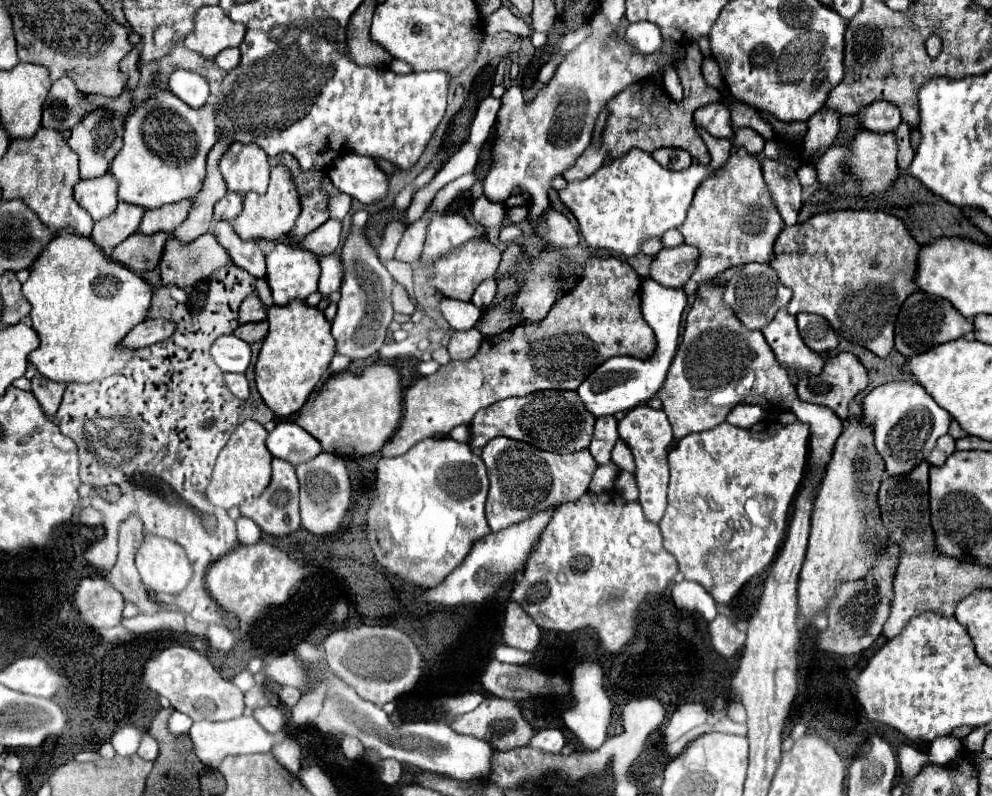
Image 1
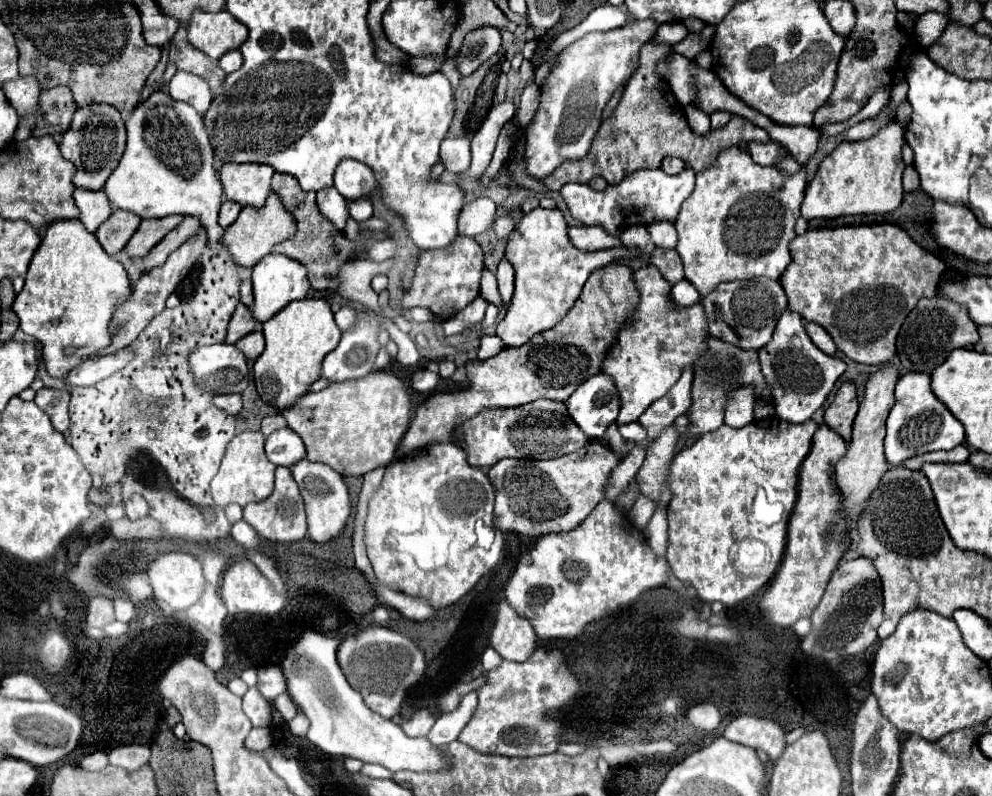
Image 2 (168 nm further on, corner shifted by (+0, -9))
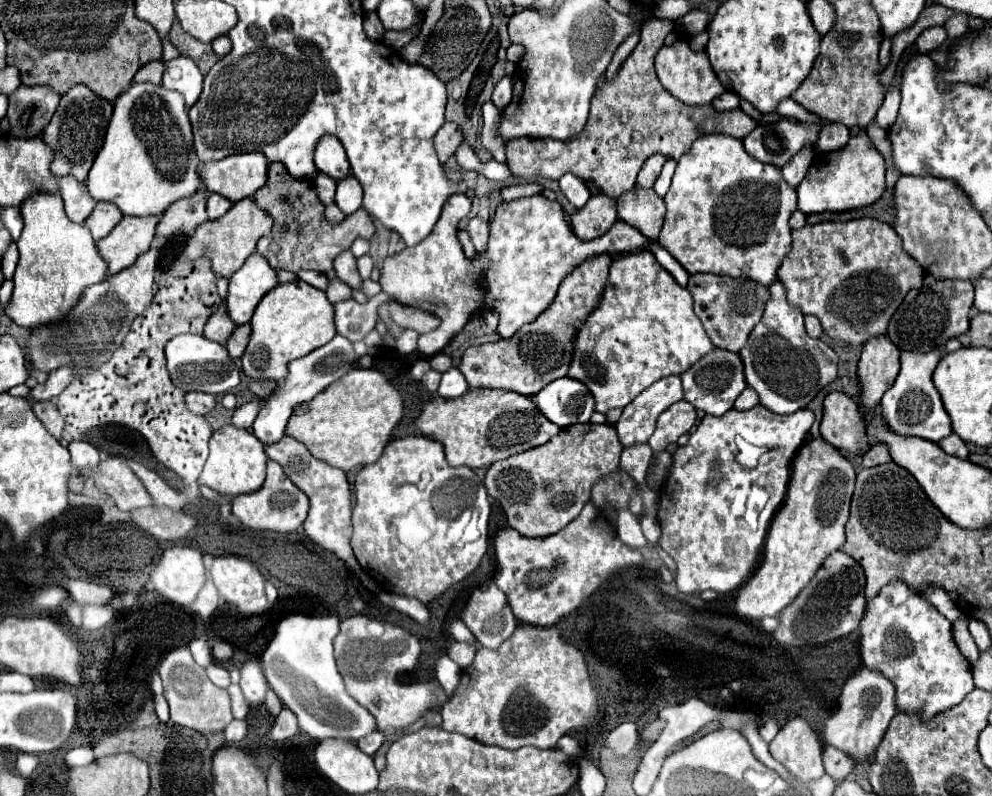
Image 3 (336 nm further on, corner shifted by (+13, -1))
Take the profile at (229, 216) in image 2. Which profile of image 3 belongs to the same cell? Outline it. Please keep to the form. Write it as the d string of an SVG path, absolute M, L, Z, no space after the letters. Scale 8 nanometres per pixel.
M211 193L209 199L207 199L207 215L209 219L219 219L221 215L225 215L229 209L231 209L231 201L225 199L223 195L217 195L217 193Z

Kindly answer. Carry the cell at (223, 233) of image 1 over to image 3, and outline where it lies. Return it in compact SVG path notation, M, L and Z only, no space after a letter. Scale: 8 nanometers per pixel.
M133 83L125 93L121 93L121 97L117 97L113 105L113 117L107 129L105 143L95 157L85 185L95 201L115 203L123 211L123 215L149 217L161 215L173 201L195 195L201 189L203 179L199 177L197 167L199 159L195 153L191 123L183 97L175 91L165 91L165 87L161 85Z

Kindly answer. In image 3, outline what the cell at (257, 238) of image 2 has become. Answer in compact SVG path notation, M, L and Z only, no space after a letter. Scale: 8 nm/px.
M251 197L241 199L229 209L229 213L225 213L225 217L219 217L217 221L205 221L203 225L199 225L195 235L187 241L183 255L187 259L207 257L211 259L211 267L219 277L231 277L245 263L245 259L255 251L257 241L263 235L271 233L271 227L273 227L273 219L269 217L269 213L259 209Z

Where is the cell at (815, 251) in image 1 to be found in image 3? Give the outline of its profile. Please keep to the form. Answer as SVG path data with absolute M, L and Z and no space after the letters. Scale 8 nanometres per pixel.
M877 219L825 221L793 229L793 245L777 269L789 305L815 315L823 331L847 345L865 345L887 331L889 319L913 287L923 285L923 267L901 247L895 229Z

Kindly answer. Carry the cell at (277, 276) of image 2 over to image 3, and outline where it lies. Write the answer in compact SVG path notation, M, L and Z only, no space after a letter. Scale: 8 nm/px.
M253 253L245 261L245 265L229 279L229 295L225 299L225 305L235 325L249 323L257 303L275 285L279 285L277 271L269 265L265 257Z

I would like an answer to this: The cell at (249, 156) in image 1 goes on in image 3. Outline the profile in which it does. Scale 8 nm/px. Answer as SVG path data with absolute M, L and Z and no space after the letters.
M239 153L239 155L233 155L233 157L225 157L225 159L219 159L219 161L209 161L209 163L203 163L199 173L201 173L201 179L205 181L205 187L211 191L211 193L219 193L223 197L227 197L229 201L237 203L245 197L251 197L265 181L267 181L267 159L261 157L261 153Z

